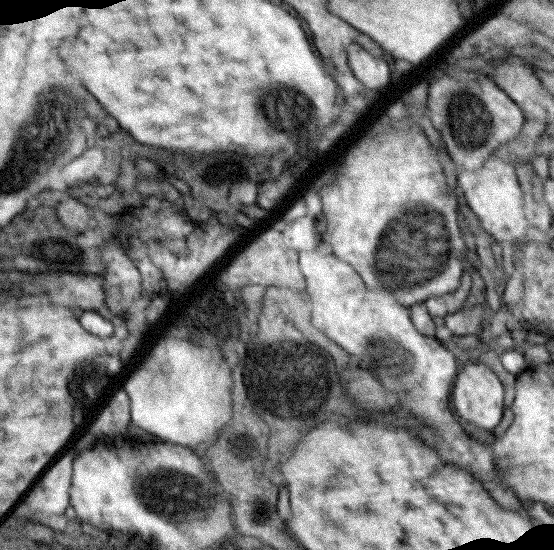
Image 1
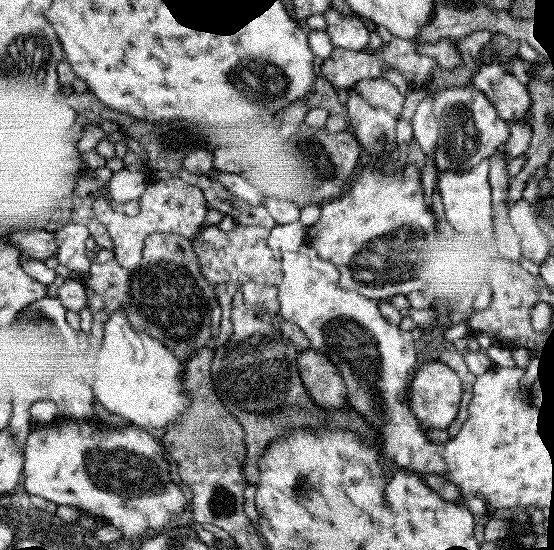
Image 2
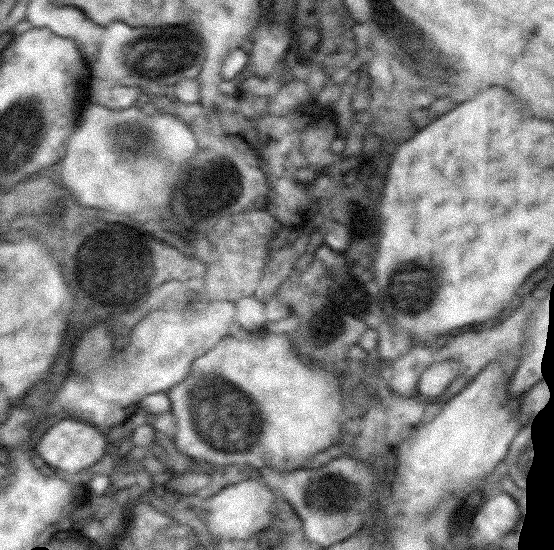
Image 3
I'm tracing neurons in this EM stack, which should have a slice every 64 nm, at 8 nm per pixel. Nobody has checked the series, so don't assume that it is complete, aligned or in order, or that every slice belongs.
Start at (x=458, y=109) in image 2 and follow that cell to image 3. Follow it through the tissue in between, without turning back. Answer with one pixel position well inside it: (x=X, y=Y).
(x=331, y=502)

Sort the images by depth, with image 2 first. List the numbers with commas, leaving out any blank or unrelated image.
2, 1, 3

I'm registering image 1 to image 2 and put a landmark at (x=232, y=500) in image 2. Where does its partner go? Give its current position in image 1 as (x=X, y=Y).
(x=268, y=505)

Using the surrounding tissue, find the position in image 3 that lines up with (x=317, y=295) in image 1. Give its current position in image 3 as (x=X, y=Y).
(x=191, y=310)

